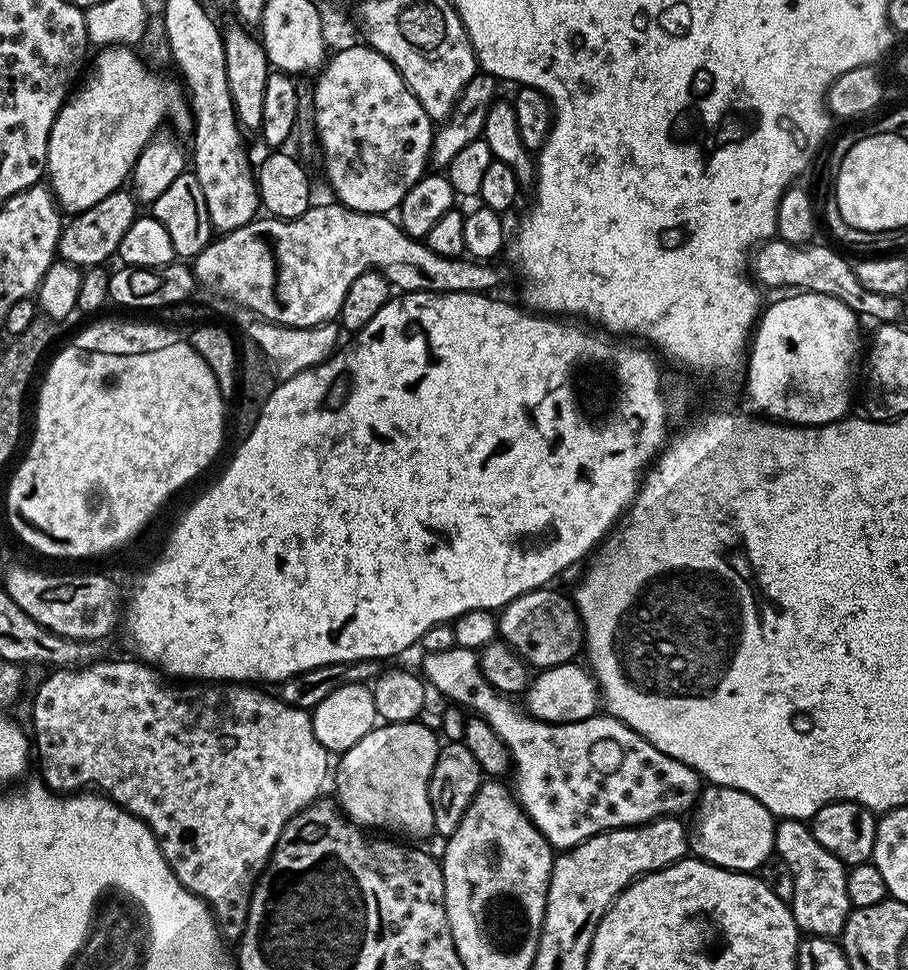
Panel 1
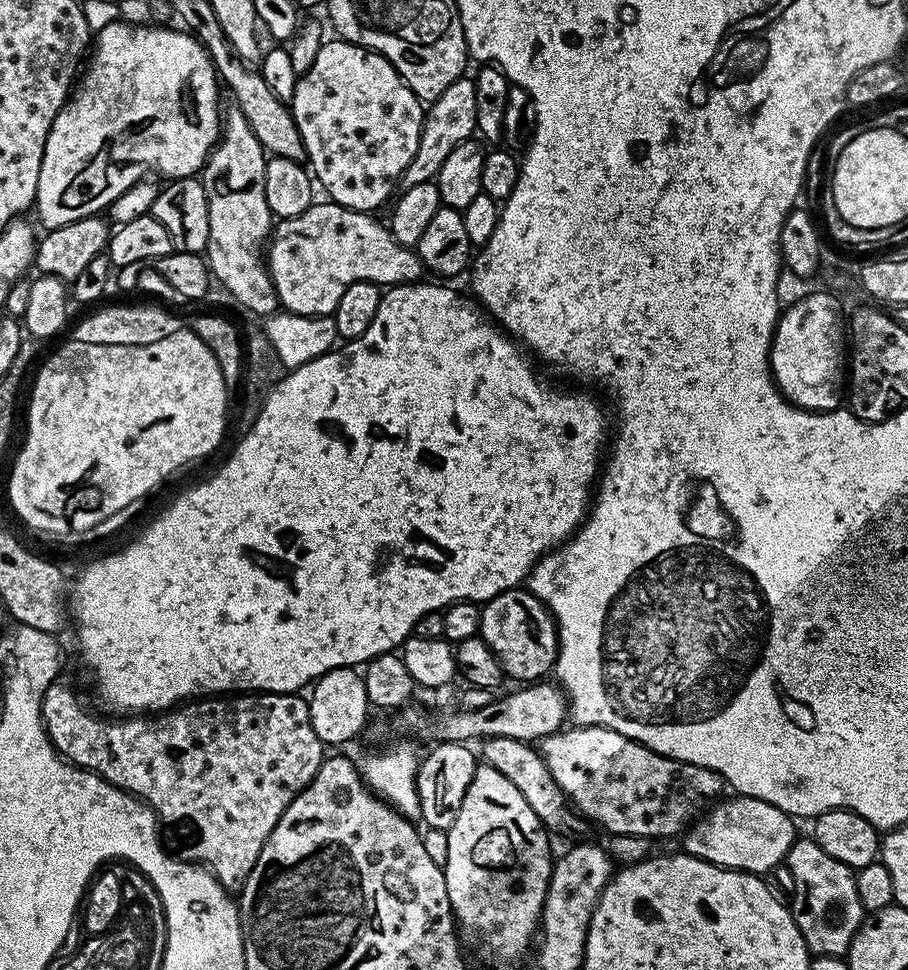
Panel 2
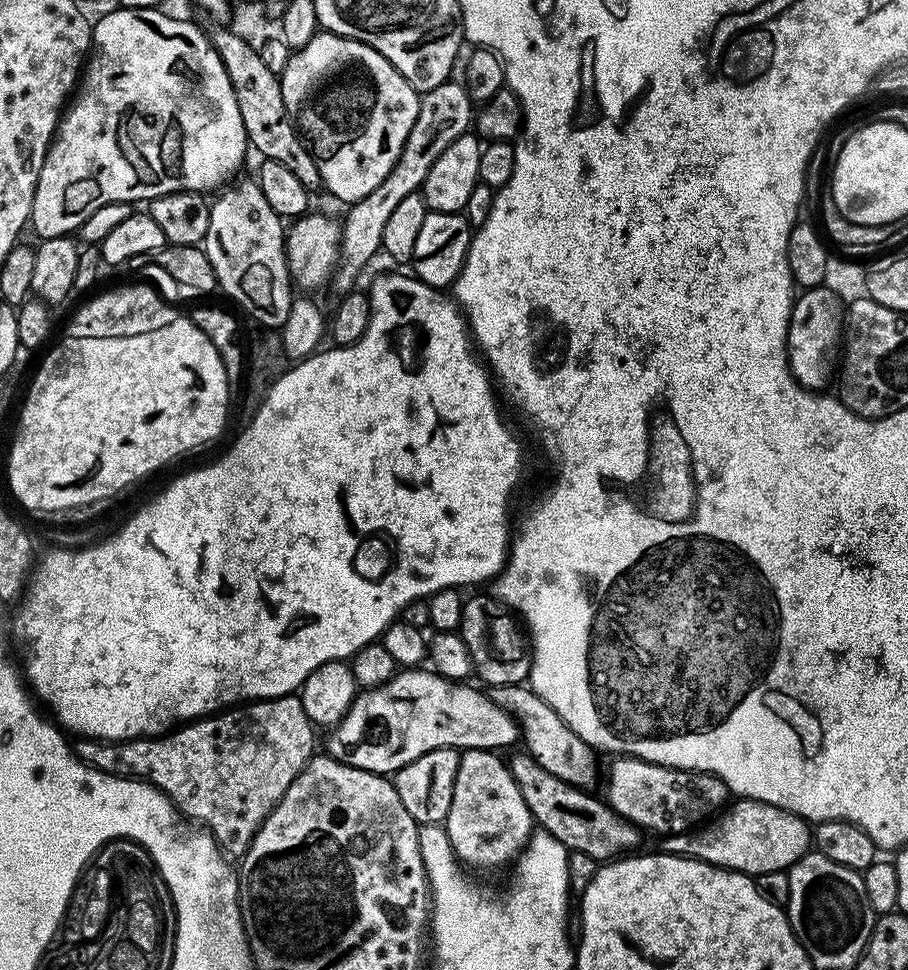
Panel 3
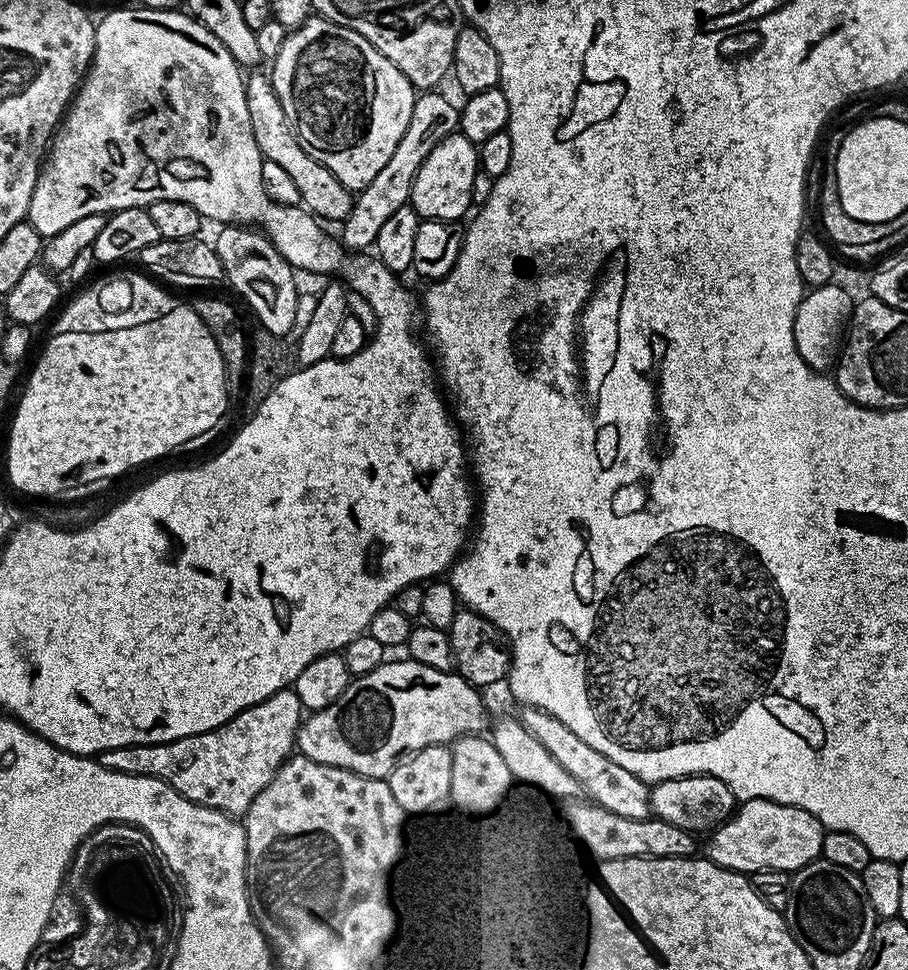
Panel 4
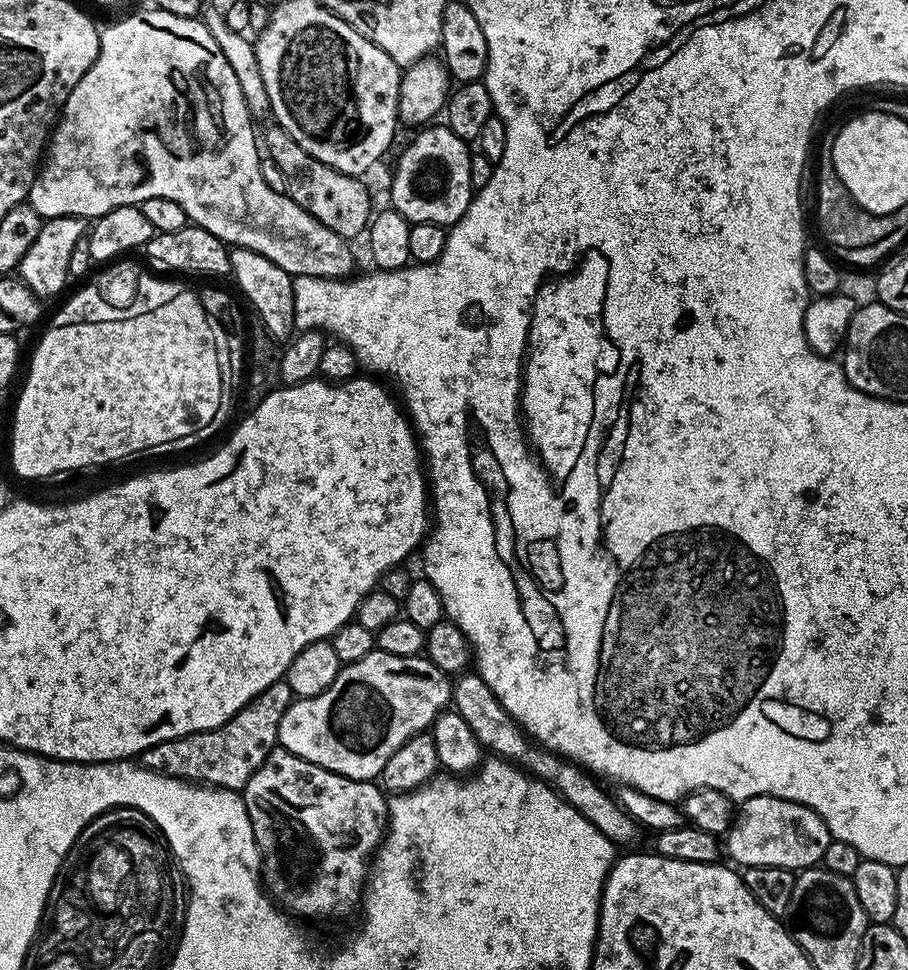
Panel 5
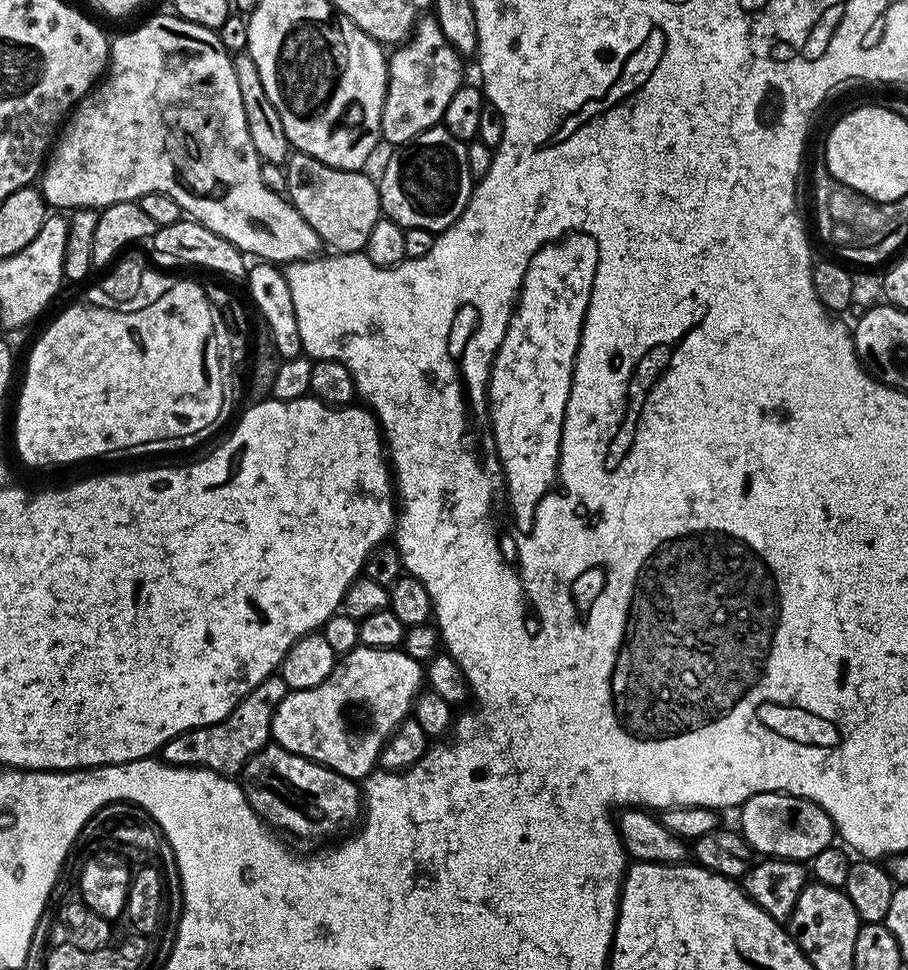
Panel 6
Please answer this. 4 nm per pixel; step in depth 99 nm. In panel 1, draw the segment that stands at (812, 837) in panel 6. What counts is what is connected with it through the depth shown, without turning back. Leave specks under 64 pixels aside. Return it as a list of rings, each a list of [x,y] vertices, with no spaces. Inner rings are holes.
[[[708,786],[701,791],[690,820],[688,843],[693,857],[735,872],[755,873],[773,855],[776,826],[772,812],[750,794],[737,788]]]

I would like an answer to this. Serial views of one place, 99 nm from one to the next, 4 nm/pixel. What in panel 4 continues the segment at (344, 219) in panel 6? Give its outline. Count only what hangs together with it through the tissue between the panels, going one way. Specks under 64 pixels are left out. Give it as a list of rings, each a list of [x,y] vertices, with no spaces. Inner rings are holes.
[[[260,70],[253,71],[245,79],[244,89],[248,95],[246,98],[246,110],[250,110],[250,130],[254,130],[254,142],[258,146],[261,156],[270,162],[278,162],[278,166],[282,166],[284,173],[294,182],[294,187],[298,189],[300,204],[311,212],[313,216],[324,222],[329,222],[328,220],[343,222],[352,209],[354,194],[346,186],[342,186],[342,182],[338,182],[338,178],[334,178],[334,174],[329,168],[322,166],[322,162],[310,158],[310,154],[304,152],[304,147],[296,139],[295,130],[288,125],[288,119],[282,110],[282,102],[278,102],[278,94],[274,94],[274,86],[271,79],[265,73],[263,76]]]

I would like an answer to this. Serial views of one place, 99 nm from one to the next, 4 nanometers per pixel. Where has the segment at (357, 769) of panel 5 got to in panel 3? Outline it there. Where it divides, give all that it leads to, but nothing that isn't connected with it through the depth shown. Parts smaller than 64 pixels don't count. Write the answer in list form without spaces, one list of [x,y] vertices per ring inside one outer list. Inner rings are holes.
[[[400,670],[390,682],[377,688],[361,691],[350,706],[350,710],[331,729],[332,737],[328,740],[327,755],[344,764],[354,766],[358,770],[394,774],[402,766],[414,762],[414,758],[422,758],[435,748],[486,748],[504,750],[521,739],[520,725],[516,719],[502,706],[498,706],[476,688],[467,688],[464,682],[453,682],[437,676],[435,671]]]

